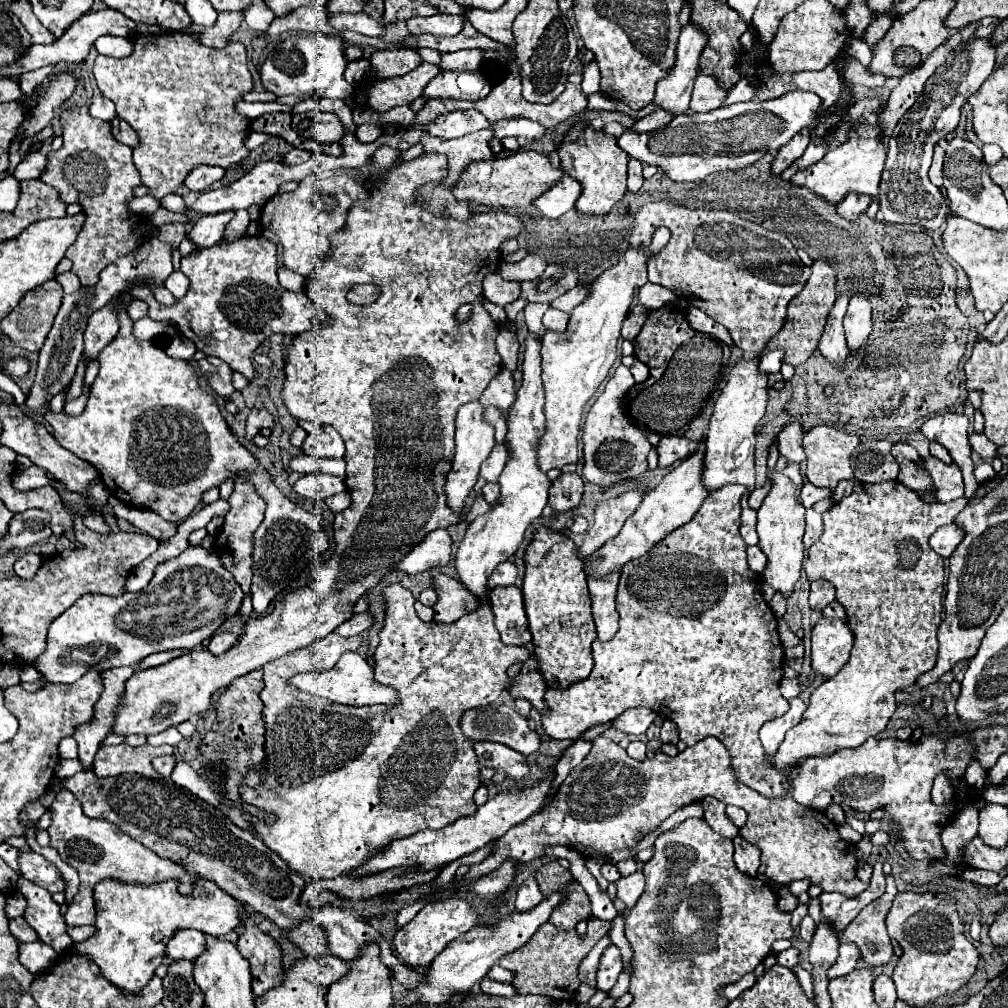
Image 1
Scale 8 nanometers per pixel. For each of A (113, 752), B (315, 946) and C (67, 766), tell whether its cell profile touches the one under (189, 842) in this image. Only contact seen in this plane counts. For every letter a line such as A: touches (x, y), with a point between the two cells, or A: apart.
A: touches (124, 773)
B: touches (320, 926)
C: touches (75, 773)

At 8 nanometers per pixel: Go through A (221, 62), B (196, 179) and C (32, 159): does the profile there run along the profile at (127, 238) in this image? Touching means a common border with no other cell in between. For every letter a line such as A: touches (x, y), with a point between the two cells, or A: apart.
A: touches (136, 167)
B: apart
C: touches (45, 166)

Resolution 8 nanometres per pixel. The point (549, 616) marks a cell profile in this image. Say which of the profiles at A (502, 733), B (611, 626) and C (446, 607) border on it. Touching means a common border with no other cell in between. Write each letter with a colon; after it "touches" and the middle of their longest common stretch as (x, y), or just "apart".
A: apart
B: touches (590, 608)
C: apart

